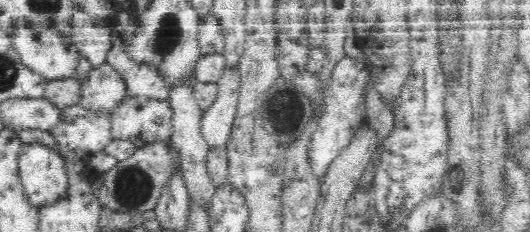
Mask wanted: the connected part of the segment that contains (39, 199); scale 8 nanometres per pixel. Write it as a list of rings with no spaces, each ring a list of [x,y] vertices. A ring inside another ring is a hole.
[[[38,142],[19,148],[17,168],[24,195],[38,206],[64,194],[68,176],[58,149]]]

